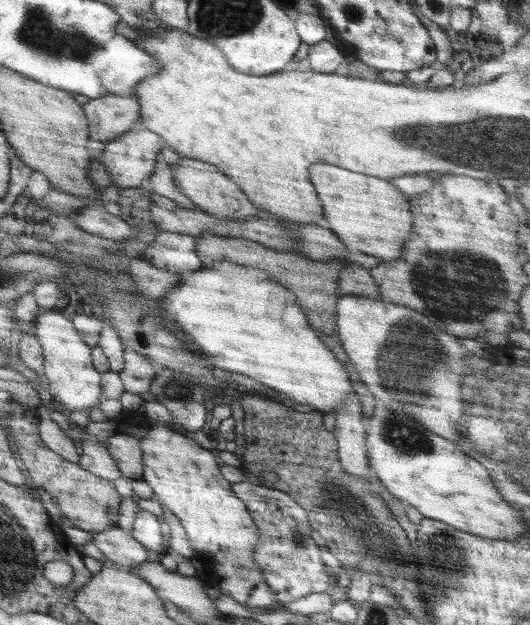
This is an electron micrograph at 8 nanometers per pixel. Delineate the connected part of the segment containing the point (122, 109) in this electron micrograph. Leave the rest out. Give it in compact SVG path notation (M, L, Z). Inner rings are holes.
M134 94L105 95L91 99L83 104L82 109L88 120L90 139L103 143L119 138L124 132L129 131L134 122L140 120L140 106Z

